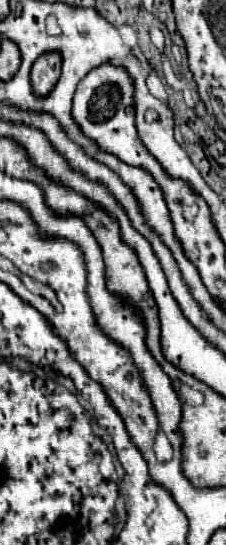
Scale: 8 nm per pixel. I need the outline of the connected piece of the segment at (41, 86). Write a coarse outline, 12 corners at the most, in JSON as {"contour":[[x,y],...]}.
{"contour":[[43,54],[31,68],[31,88],[47,96],[61,74],[61,56]]}

